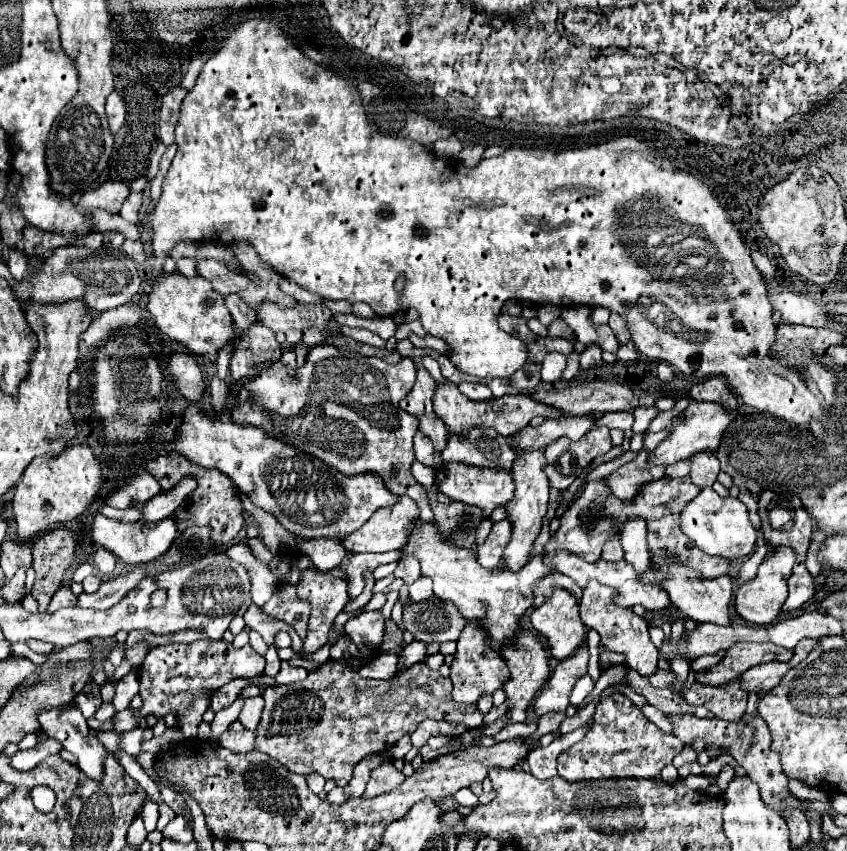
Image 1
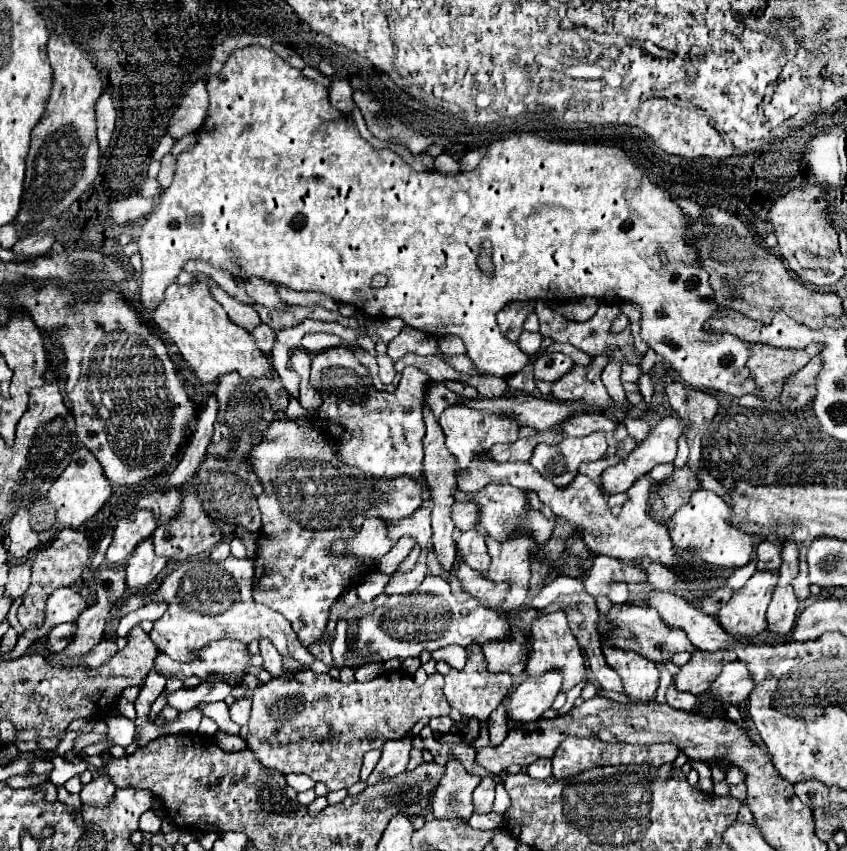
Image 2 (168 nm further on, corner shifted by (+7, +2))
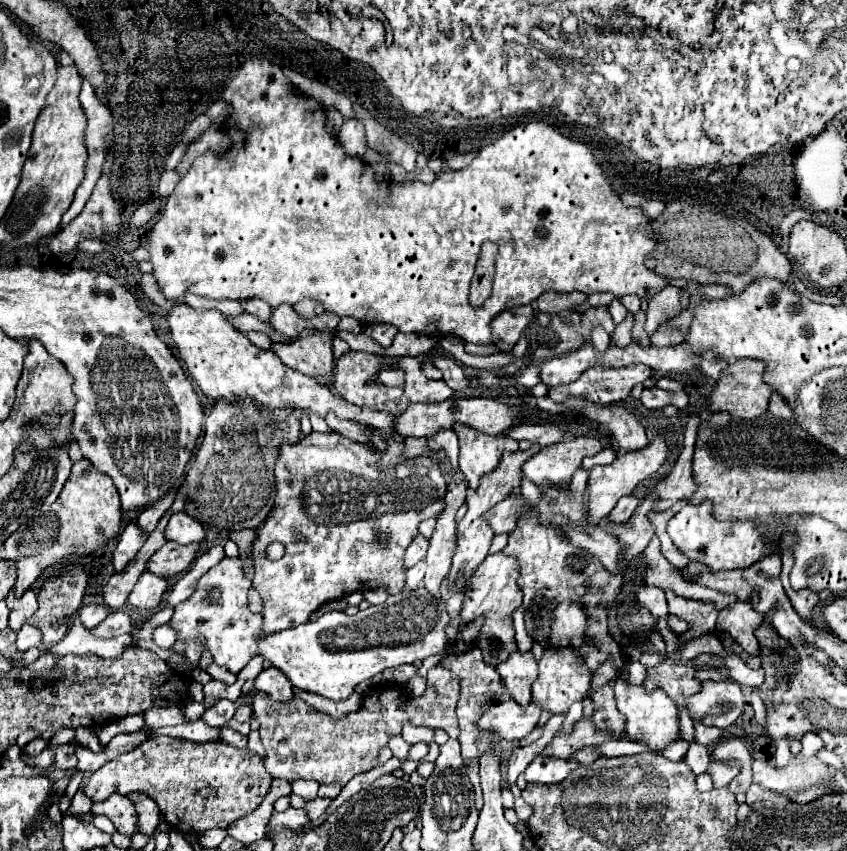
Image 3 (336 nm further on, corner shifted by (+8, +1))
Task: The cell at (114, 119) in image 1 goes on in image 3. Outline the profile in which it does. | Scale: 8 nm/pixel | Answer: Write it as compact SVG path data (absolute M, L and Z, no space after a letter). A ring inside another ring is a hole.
M86 80L82 82L82 90L80 90L80 106L82 106L82 110L86 114L86 120L88 120L86 132L84 132L84 146L88 150L88 160L86 160L86 168L84 168L84 180L80 182L80 186L76 188L76 194L74 194L74 202L66 210L66 214L62 216L62 226L66 226L68 222L72 222L82 212L82 208L86 206L86 202L88 202L88 198L90 198L90 194L92 194L92 190L94 190L94 186L96 186L96 182L100 178L102 164L104 164L104 158L106 158L106 142L112 138L112 128L114 128L114 116L110 114L108 106L104 106L104 104L98 102L92 84L86 82Z

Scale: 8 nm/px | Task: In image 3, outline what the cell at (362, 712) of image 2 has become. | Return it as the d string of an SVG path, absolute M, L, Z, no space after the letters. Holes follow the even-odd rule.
M434 666L427 674L426 692L418 698L406 696L402 688L386 686L364 698L358 712L334 720L312 710L304 700L294 696L292 702L276 702L266 694L254 694L252 706L260 722L260 738L266 748L264 766L272 778L316 780L318 784L348 784L356 774L368 772L378 764L378 752L390 736L400 734L402 724L410 720L416 726L442 728L450 738L458 738L456 704L460 698L460 680L444 666Z

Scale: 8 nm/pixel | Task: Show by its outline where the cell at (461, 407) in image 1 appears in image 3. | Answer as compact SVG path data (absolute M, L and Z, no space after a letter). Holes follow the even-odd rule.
M456 426L454 432L460 438L460 470L466 476L470 488L478 488L480 478L496 470L502 454L516 452L518 442L508 436L488 436L468 426Z

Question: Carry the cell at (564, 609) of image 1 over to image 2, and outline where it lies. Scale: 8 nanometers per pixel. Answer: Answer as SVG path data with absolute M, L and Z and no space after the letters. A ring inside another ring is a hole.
M563 609L553 611L553 613L541 613L533 619L531 635L527 639L527 647L529 647L527 673L531 677L537 677L547 669L561 669L563 675L565 675L561 691L569 691L571 687L575 687L583 679L585 661L583 661L583 655L581 655L581 647L579 647L575 635L571 633L571 629L567 625L567 613Z

